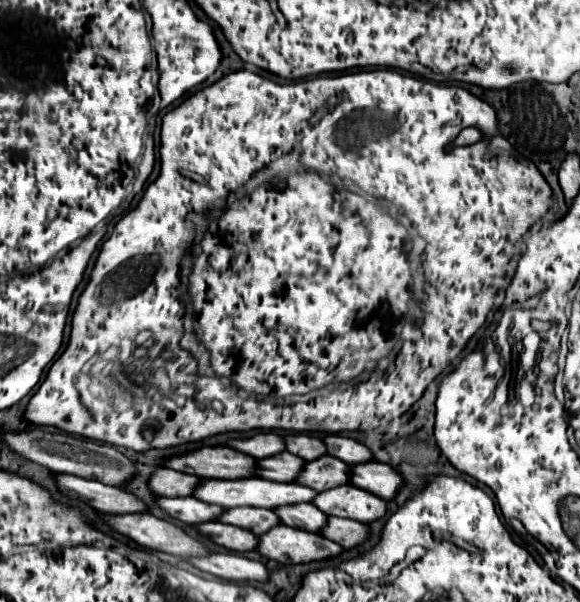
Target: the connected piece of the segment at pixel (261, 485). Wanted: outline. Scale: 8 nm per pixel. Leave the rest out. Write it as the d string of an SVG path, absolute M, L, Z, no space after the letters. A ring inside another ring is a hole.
M252 478L252 480L202 480L198 486L196 496L202 502L218 504L224 508L238 508L238 506L252 506L252 508L280 508L290 504L302 504L302 502L314 502L318 492L312 488L306 488L302 484L282 484L282 482L270 482L264 478Z

